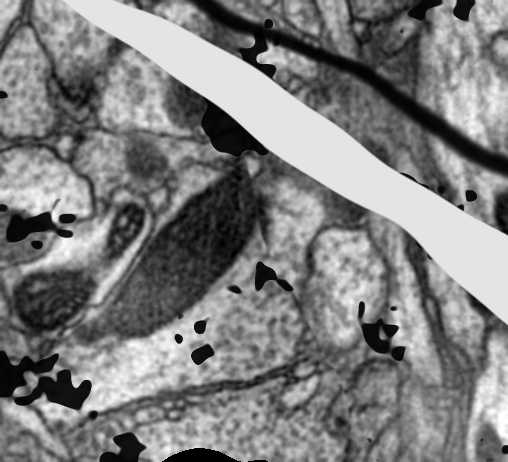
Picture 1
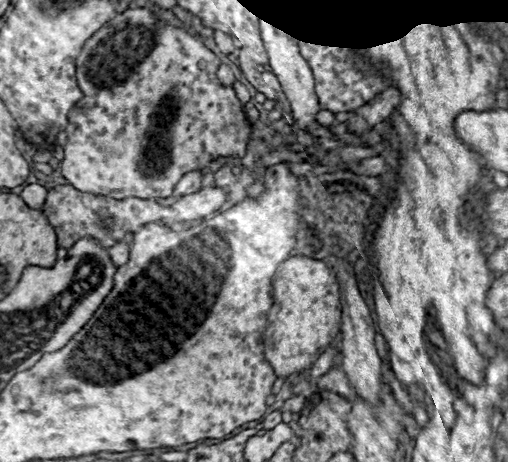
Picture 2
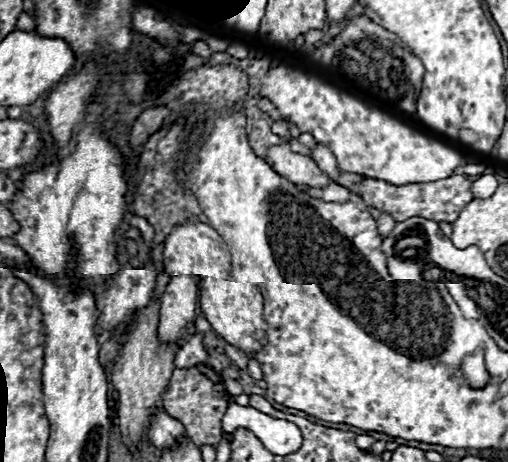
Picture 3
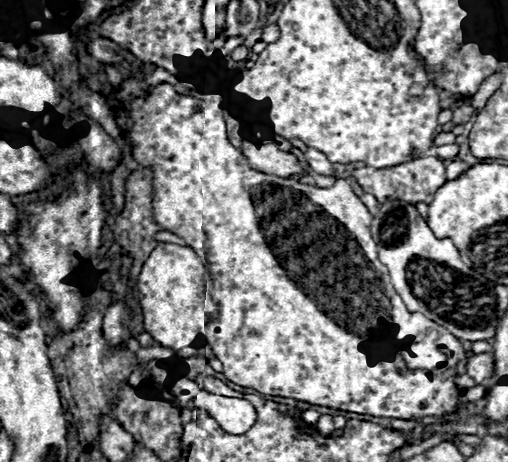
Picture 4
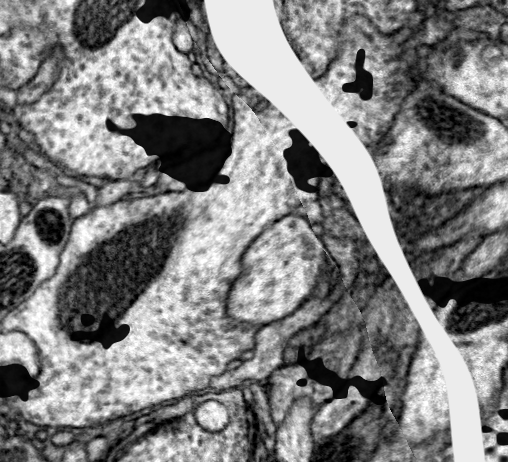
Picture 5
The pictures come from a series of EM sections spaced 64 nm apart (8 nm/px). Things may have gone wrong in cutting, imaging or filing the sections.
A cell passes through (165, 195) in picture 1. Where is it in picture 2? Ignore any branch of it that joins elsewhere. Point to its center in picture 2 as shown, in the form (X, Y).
(118, 252)

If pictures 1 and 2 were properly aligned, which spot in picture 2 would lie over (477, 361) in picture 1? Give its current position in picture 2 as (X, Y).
(425, 419)

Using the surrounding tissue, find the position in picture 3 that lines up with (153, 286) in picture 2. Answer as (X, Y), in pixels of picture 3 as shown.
(339, 264)

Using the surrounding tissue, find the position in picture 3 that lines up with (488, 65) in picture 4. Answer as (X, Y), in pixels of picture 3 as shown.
(495, 122)

